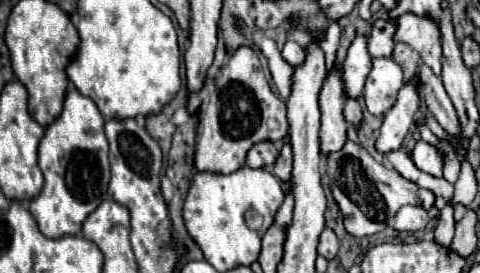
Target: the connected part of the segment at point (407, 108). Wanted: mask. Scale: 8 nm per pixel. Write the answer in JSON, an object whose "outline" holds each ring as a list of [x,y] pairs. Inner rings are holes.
{"outline":[[[405,83],[397,95],[397,103],[385,113],[383,125],[379,129],[379,137],[375,141],[379,153],[387,155],[401,147],[405,135],[415,123],[417,109],[419,109],[417,83]]]}

